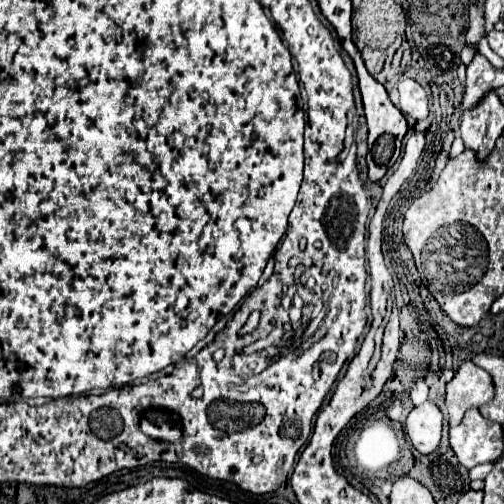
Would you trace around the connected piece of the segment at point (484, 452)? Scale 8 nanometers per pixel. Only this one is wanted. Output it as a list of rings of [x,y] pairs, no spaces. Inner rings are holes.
[[[469,409],[457,427],[449,429],[449,443],[457,461],[471,469],[479,463],[495,463],[503,455],[503,429]]]

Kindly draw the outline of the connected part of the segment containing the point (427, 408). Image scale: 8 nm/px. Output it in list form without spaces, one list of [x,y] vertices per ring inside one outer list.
[[[425,401],[407,415],[405,431],[411,439],[411,445],[421,455],[429,455],[439,447],[441,425],[443,425],[441,411],[437,409],[435,403]]]

